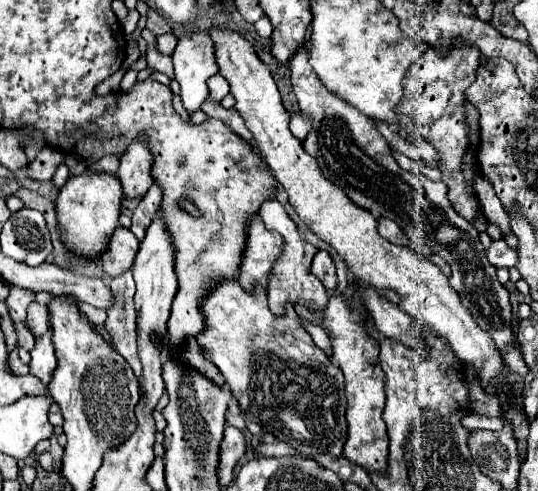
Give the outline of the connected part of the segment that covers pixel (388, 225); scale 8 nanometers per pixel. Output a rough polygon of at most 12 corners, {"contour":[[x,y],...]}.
{"contour":[[379,218],[379,234],[391,244],[411,246],[407,234],[389,218]]}

